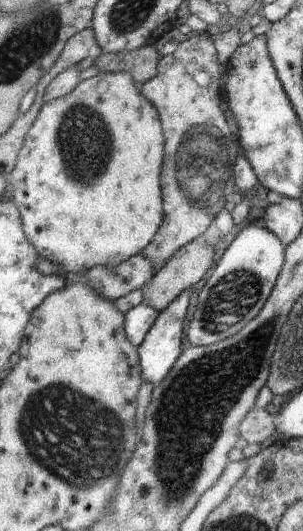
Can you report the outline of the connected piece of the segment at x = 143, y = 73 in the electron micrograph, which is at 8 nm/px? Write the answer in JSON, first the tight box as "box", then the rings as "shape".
{"box":[93,45,158,84],"shape":[[[154,45],[144,46],[131,52],[109,54],[102,52],[93,63],[98,74],[125,73],[137,84],[143,84],[152,79],[157,73],[158,53]]]}

